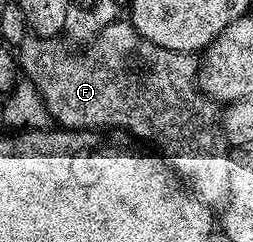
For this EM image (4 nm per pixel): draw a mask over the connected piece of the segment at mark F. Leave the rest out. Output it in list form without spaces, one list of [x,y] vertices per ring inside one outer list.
[[[125,19],[105,25],[82,49],[85,49],[82,53],[49,53],[45,57],[45,78],[39,92],[49,108],[50,118],[62,129],[105,131],[107,127],[115,127],[139,139],[154,141],[158,146],[155,147],[172,159],[174,172],[201,201],[210,207],[224,206],[230,195],[231,147],[224,126],[219,122],[221,109],[218,102],[200,89],[198,58],[194,54],[161,48],[143,39],[137,28]]]

